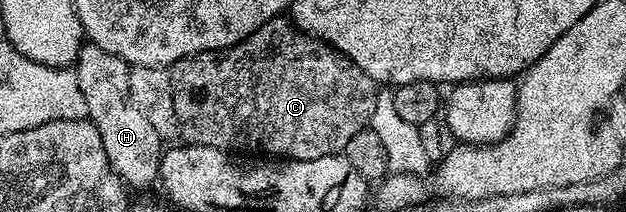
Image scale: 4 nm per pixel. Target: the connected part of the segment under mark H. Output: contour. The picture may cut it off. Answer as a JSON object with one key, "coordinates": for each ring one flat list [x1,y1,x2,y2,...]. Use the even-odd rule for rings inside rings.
{"coordinates":[[87,42,78,55,76,74,80,90,87,102,87,116,91,123,98,126,104,141,104,153,114,166,114,172,122,178,127,188,150,187,159,182,164,154,164,140,144,117,142,110,132,101,130,92,130,69,120,57,104,53,92,42]]}

